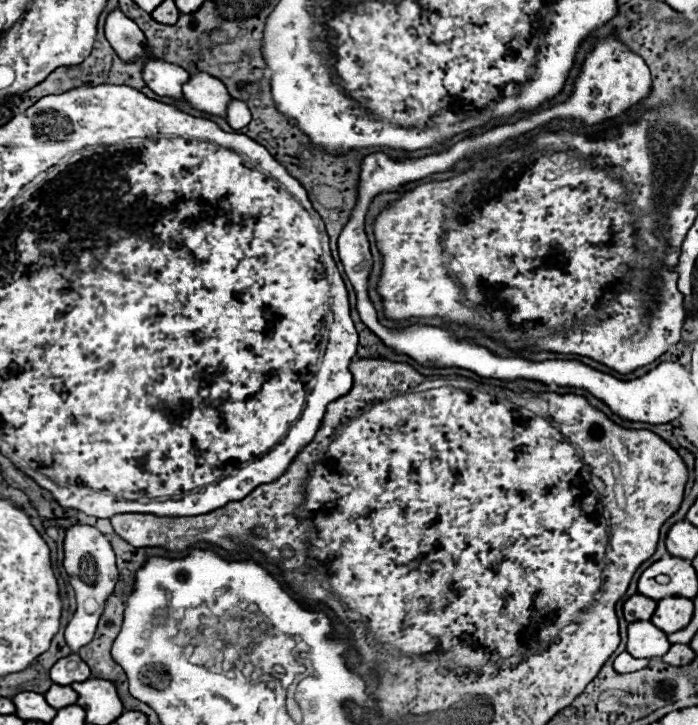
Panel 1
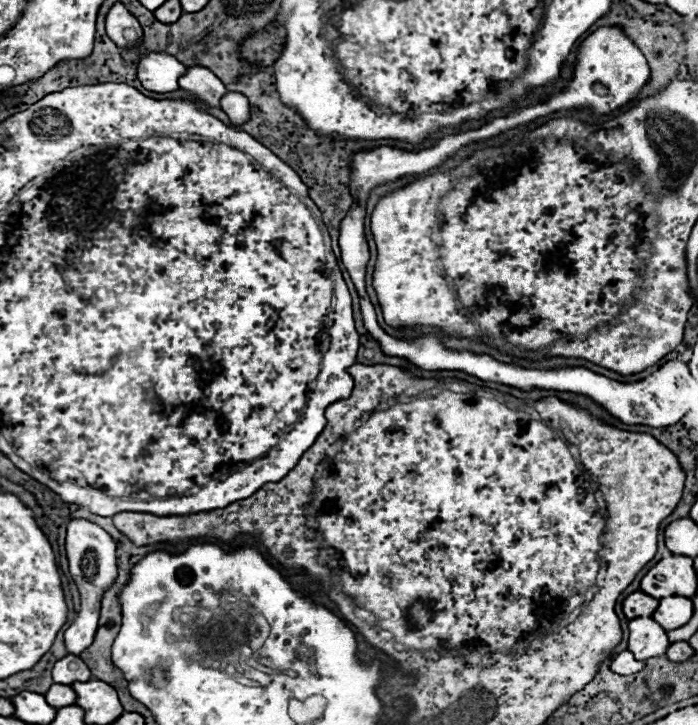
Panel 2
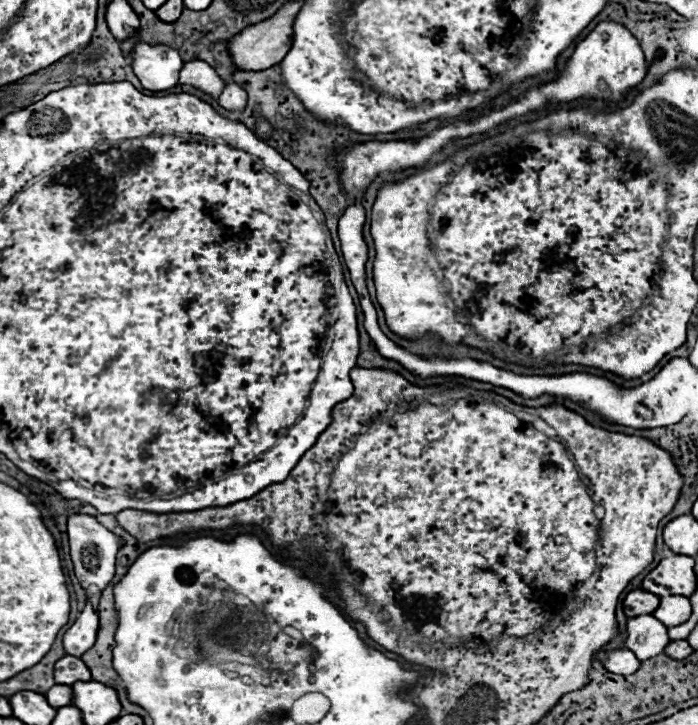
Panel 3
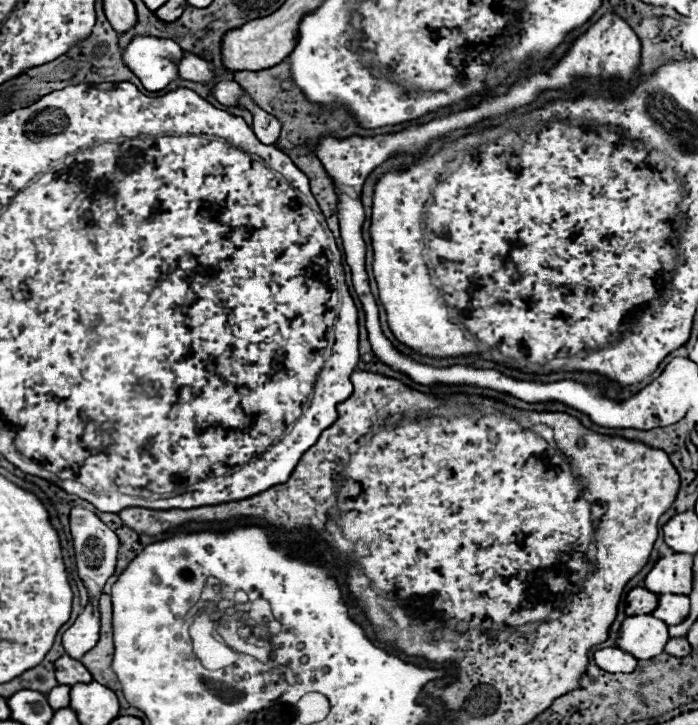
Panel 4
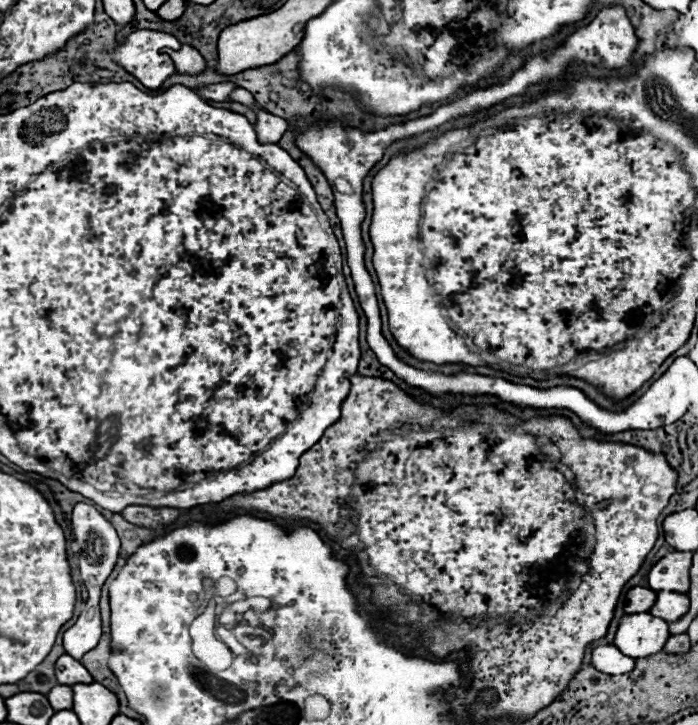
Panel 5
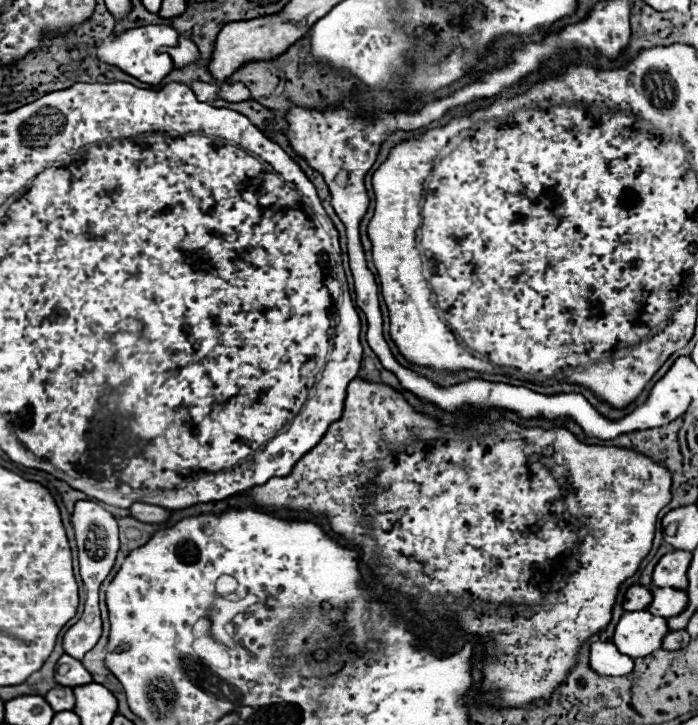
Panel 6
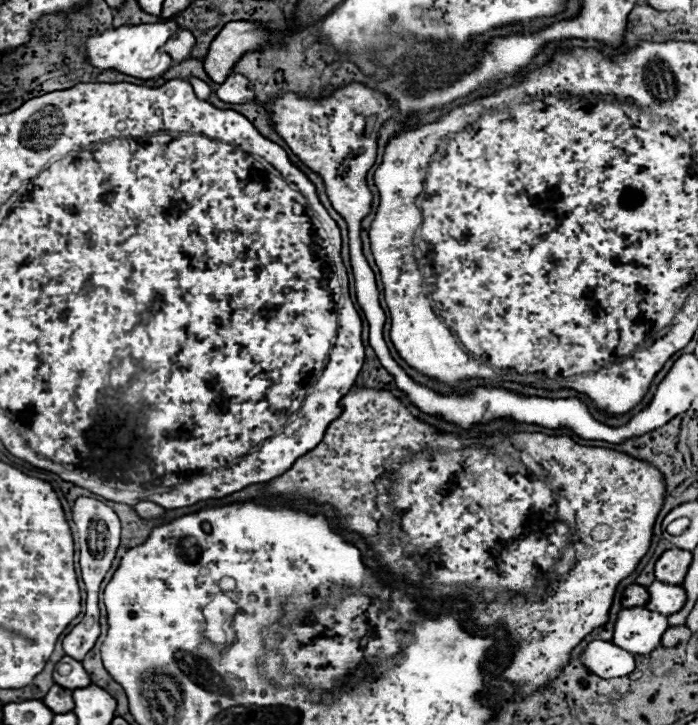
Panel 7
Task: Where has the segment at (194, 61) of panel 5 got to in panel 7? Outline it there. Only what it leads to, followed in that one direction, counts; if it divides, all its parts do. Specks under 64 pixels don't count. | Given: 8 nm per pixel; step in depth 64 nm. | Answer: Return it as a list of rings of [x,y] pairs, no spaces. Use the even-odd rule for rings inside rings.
[[[180,28],[178,34],[164,46],[164,50],[172,56],[174,62],[188,60],[192,48],[194,48],[194,36],[190,30],[184,30],[184,28]]]

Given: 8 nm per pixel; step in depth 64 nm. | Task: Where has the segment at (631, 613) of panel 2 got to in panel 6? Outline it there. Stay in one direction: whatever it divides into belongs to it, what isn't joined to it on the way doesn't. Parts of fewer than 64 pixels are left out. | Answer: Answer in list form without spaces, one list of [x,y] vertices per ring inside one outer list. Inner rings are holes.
[[[632,586],[626,592],[626,600],[624,600],[624,610],[634,612],[634,610],[646,610],[652,602],[652,592],[648,588],[642,586]]]

